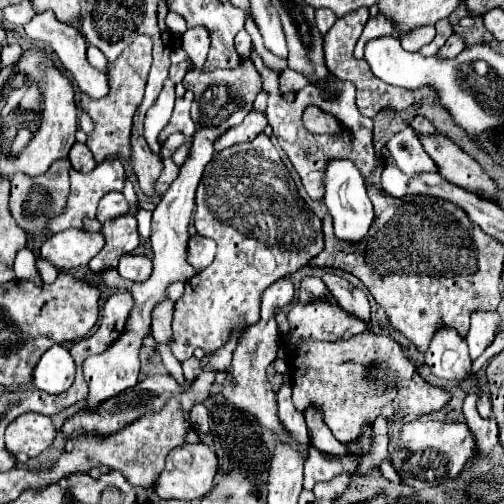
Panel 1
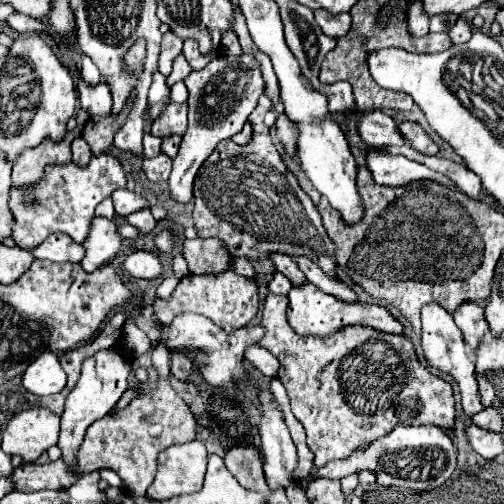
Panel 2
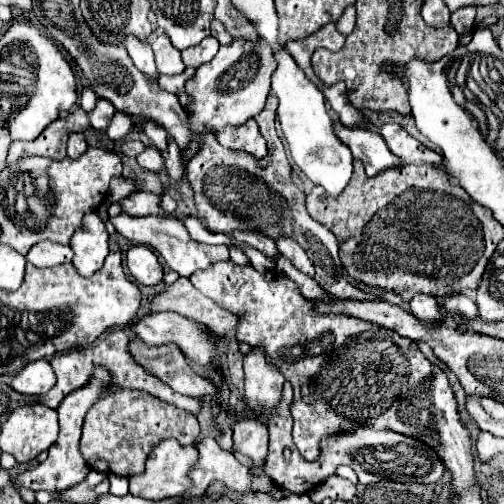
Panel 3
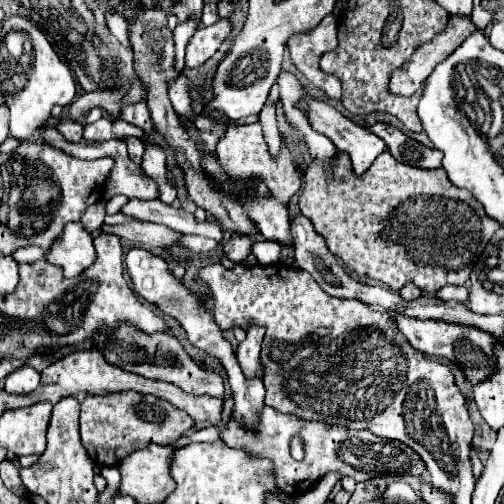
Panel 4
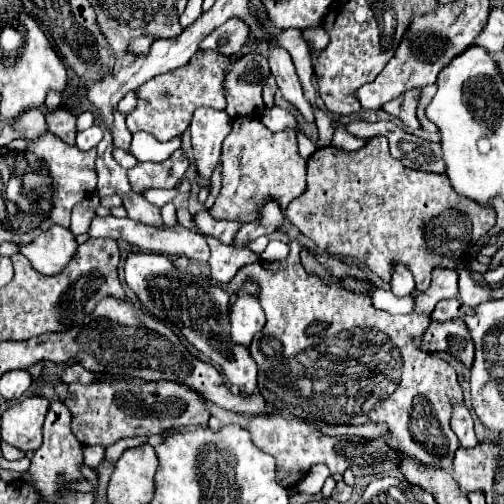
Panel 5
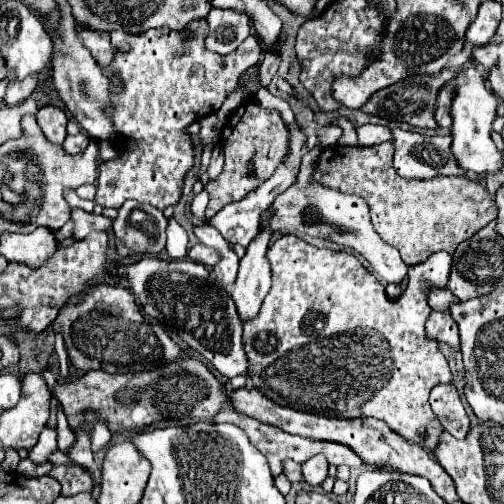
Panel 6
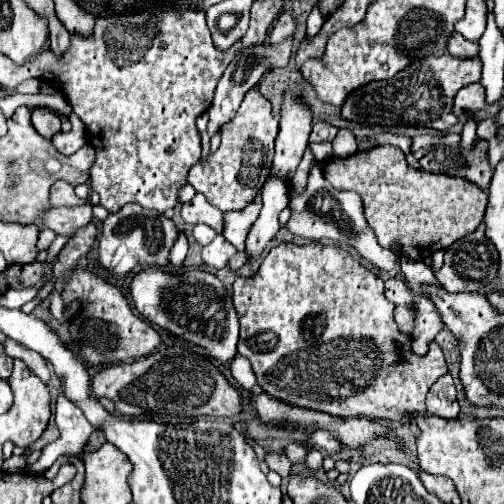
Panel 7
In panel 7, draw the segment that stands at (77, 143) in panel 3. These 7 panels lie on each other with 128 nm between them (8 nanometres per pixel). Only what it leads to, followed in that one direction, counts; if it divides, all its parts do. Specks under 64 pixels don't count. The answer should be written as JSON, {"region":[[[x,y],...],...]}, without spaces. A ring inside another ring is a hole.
{"region":[[[34,108],[32,124],[44,138],[52,138],[56,132],[60,132],[60,116],[48,108]]]}

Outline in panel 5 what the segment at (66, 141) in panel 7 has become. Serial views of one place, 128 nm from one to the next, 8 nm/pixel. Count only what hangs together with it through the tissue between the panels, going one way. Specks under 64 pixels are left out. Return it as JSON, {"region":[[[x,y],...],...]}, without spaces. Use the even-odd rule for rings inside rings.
{"region":[[[92,126],[92,128],[84,130],[84,132],[78,132],[78,136],[76,136],[76,146],[78,146],[80,150],[90,150],[90,148],[98,146],[100,140],[102,140],[102,128],[100,128],[100,126]]]}

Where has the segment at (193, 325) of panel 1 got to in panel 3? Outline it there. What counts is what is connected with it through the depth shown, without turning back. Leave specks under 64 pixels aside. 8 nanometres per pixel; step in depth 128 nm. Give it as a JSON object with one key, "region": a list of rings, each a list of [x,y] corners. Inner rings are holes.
{"region":[[[268,96],[264,110],[256,116],[260,132],[266,138],[268,154],[262,160],[252,160],[246,152],[232,152],[222,148],[213,134],[202,139],[200,152],[188,162],[186,178],[194,190],[194,202],[198,210],[198,218],[206,224],[210,232],[224,232],[232,234],[234,230],[242,232],[258,232],[272,240],[276,236],[292,236],[310,260],[314,260],[316,268],[316,282],[336,298],[350,298],[350,300],[374,300],[372,294],[366,294],[358,288],[352,288],[348,280],[344,280],[340,272],[340,258],[338,258],[338,240],[336,236],[316,222],[306,210],[306,194],[294,184],[292,168],[286,158],[282,140],[274,130],[276,118],[276,96]],[[178,278],[172,286],[158,292],[154,300],[150,302],[152,314],[174,310],[178,314],[184,314],[186,318],[198,320],[206,326],[212,326],[212,332],[218,336],[226,336],[236,328],[236,316],[232,312],[218,308],[216,302],[206,300],[192,284],[186,282],[186,278]]]}

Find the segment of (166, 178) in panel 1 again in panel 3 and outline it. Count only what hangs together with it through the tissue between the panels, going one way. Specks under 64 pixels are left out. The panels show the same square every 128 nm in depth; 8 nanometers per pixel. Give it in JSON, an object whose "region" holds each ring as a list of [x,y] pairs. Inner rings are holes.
{"region":[[[146,148],[142,154],[136,156],[136,160],[138,160],[138,164],[140,164],[142,168],[146,168],[146,170],[150,170],[150,172],[156,172],[156,174],[158,174],[158,172],[164,168],[164,164],[166,164],[164,154],[158,152],[156,148]]]}

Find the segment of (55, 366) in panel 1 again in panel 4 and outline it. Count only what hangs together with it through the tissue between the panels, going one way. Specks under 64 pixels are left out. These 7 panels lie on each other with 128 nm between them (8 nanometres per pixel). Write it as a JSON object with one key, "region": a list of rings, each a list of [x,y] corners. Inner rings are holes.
{"region":[[[22,366],[18,370],[14,370],[4,384],[4,390],[10,394],[28,394],[34,392],[40,386],[40,372],[32,366]]]}

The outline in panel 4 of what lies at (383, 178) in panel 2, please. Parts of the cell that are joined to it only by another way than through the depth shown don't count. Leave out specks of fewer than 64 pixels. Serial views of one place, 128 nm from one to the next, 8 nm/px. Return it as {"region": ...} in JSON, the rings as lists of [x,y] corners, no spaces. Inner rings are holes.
{"region":[[[308,94],[306,100],[304,100],[304,104],[302,104],[302,108],[308,110],[308,116],[310,116],[310,122],[312,122],[312,128],[314,128],[314,130],[318,130],[320,134],[328,136],[340,152],[348,152],[348,154],[350,154],[352,166],[354,166],[354,172],[356,172],[356,174],[364,174],[364,172],[372,166],[372,162],[376,160],[376,156],[380,156],[380,152],[386,150],[386,144],[384,144],[376,134],[368,132],[364,126],[352,122],[350,118],[342,116],[336,108],[328,106],[326,102],[314,100],[314,98]]]}

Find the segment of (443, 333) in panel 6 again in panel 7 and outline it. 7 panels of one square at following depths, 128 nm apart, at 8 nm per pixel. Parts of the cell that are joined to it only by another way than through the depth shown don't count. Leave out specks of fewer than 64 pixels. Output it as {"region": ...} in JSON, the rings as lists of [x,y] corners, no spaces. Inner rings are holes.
{"region":[[[400,278],[386,280],[386,298],[396,304],[396,322],[400,330],[412,332],[412,350],[416,354],[426,354],[428,344],[444,328],[432,300],[413,294]]]}

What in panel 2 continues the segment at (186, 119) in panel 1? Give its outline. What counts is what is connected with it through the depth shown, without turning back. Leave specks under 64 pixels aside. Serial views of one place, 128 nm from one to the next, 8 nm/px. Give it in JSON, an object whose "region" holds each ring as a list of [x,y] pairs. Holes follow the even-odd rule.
{"region":[[[170,102],[166,104],[164,112],[154,120],[152,124],[152,134],[154,136],[184,136],[186,132],[186,112],[188,112],[188,104],[182,102],[182,104],[176,104],[176,102]]]}

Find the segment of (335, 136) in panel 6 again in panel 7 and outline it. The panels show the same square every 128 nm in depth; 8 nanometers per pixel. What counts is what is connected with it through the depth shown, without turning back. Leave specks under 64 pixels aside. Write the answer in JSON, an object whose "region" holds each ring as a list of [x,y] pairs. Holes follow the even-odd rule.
{"region":[[[316,122],[312,126],[310,142],[332,142],[336,134],[338,134],[338,128],[336,126],[332,126],[328,122]]]}

